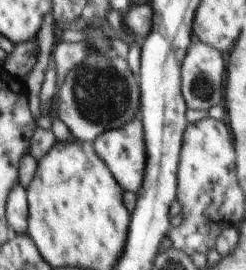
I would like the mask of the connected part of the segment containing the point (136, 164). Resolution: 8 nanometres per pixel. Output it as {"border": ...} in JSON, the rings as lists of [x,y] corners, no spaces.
{"border":[[[139,114],[125,127],[102,133],[93,147],[122,190],[136,194],[141,189],[146,153]]]}

